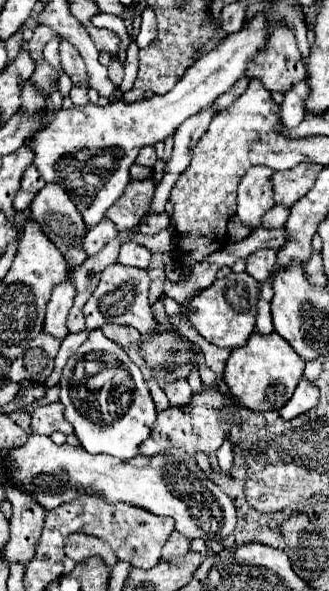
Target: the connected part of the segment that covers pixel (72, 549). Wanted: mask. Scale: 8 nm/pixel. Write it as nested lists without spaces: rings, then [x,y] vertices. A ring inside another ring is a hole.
[[[73,533],[73,535],[69,535],[67,541],[65,541],[65,553],[75,563],[85,561],[85,559],[89,559],[93,555],[99,555],[105,561],[107,567],[113,567],[117,563],[117,557],[111,551],[111,547],[109,547],[107,541],[97,539],[97,537],[89,537],[85,533]]]

